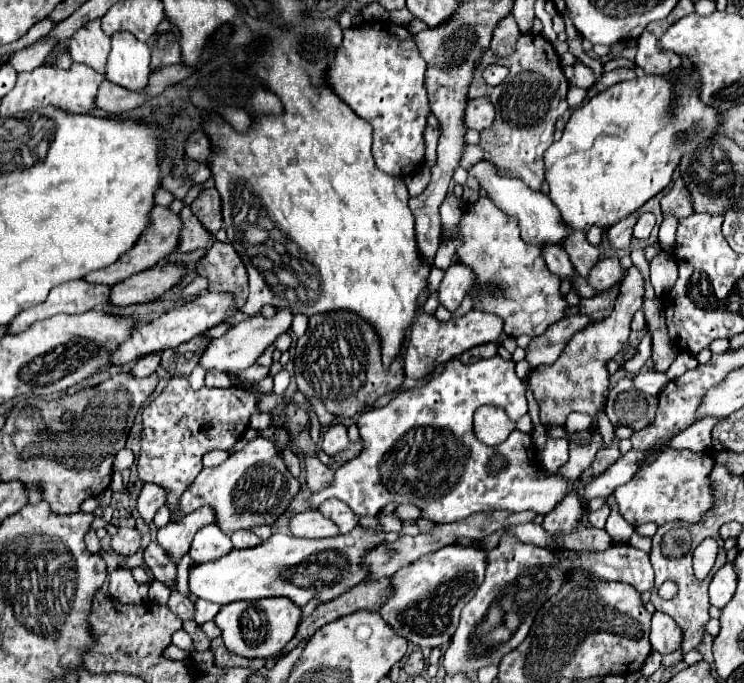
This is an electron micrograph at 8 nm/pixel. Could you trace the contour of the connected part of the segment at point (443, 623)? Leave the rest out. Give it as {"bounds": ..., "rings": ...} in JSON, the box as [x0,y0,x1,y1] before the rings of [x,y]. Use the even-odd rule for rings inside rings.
{"bounds":[379,545,487,647],"rings":[[[447,545],[435,553],[429,553],[409,567],[399,569],[393,577],[395,595],[379,607],[383,619],[409,643],[419,647],[445,647],[457,625],[459,613],[471,601],[473,593],[479,589],[487,567],[487,553],[477,547]]]}

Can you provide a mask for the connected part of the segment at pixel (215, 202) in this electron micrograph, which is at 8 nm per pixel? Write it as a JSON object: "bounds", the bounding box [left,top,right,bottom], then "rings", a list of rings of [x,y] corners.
{"bounds":[189,188,223,233],"rings":[[[215,188],[202,191],[198,197],[189,205],[191,211],[199,217],[199,221],[211,231],[217,233],[223,227],[221,217],[221,201],[218,191]]]}

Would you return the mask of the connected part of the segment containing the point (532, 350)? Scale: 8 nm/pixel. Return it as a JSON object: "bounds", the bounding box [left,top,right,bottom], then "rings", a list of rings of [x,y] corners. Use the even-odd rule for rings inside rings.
{"bounds":[525,313,589,367],"rings":[[[575,313],[575,315],[569,315],[569,317],[553,323],[547,329],[547,333],[531,339],[525,359],[531,363],[531,367],[549,365],[549,363],[557,361],[557,357],[563,353],[567,341],[577,331],[585,329],[587,325],[589,325],[589,317],[585,317],[585,313]]]}

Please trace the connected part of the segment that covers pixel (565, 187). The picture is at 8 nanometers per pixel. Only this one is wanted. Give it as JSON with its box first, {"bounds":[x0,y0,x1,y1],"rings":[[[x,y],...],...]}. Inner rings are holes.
{"bounds":[543,67,723,231],"rings":[[[681,67],[681,93],[673,121],[665,113],[673,99],[673,83],[669,83],[669,77],[653,75],[621,81],[595,95],[571,115],[563,137],[543,157],[545,179],[551,187],[549,197],[569,227],[587,231],[591,225],[609,227],[629,217],[671,183],[671,175],[685,153],[693,153],[702,142],[713,137],[723,111],[701,105],[695,85],[697,73],[693,73],[693,67]],[[681,133],[687,139],[683,145],[677,143],[675,149],[675,135]]]}

